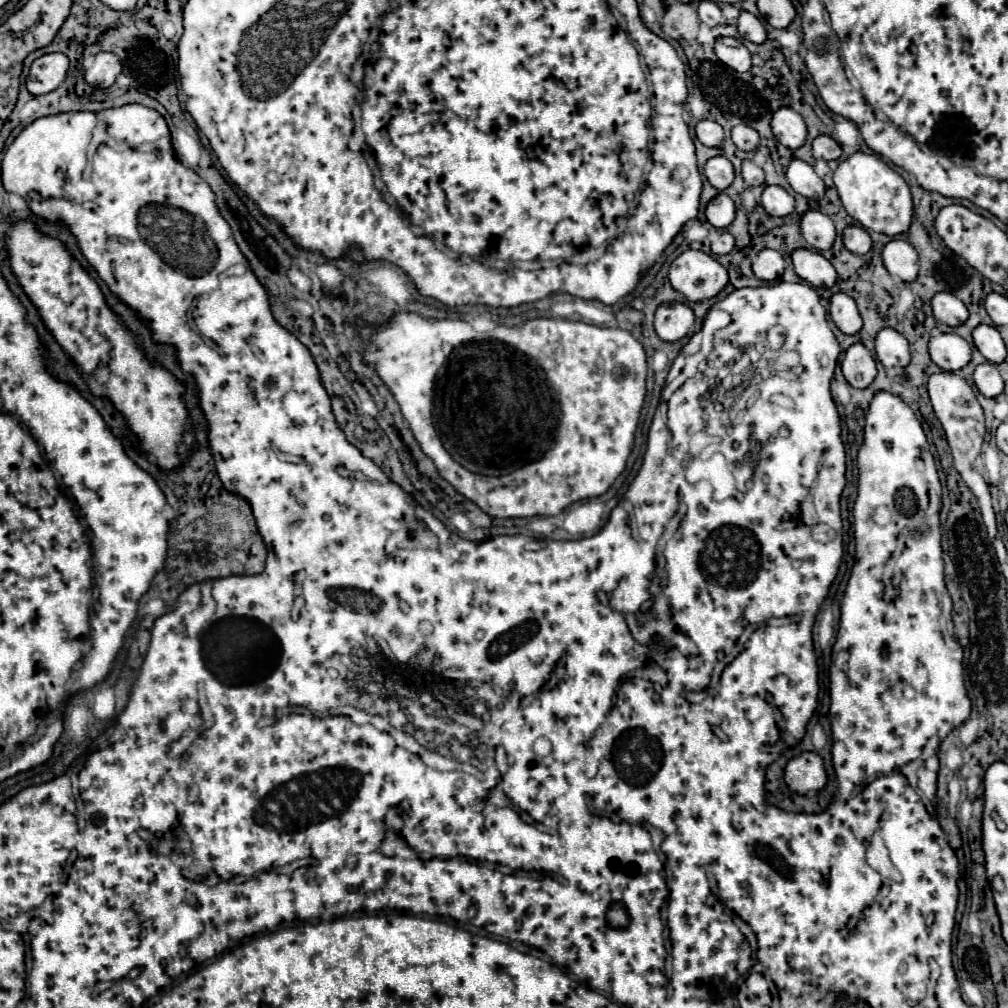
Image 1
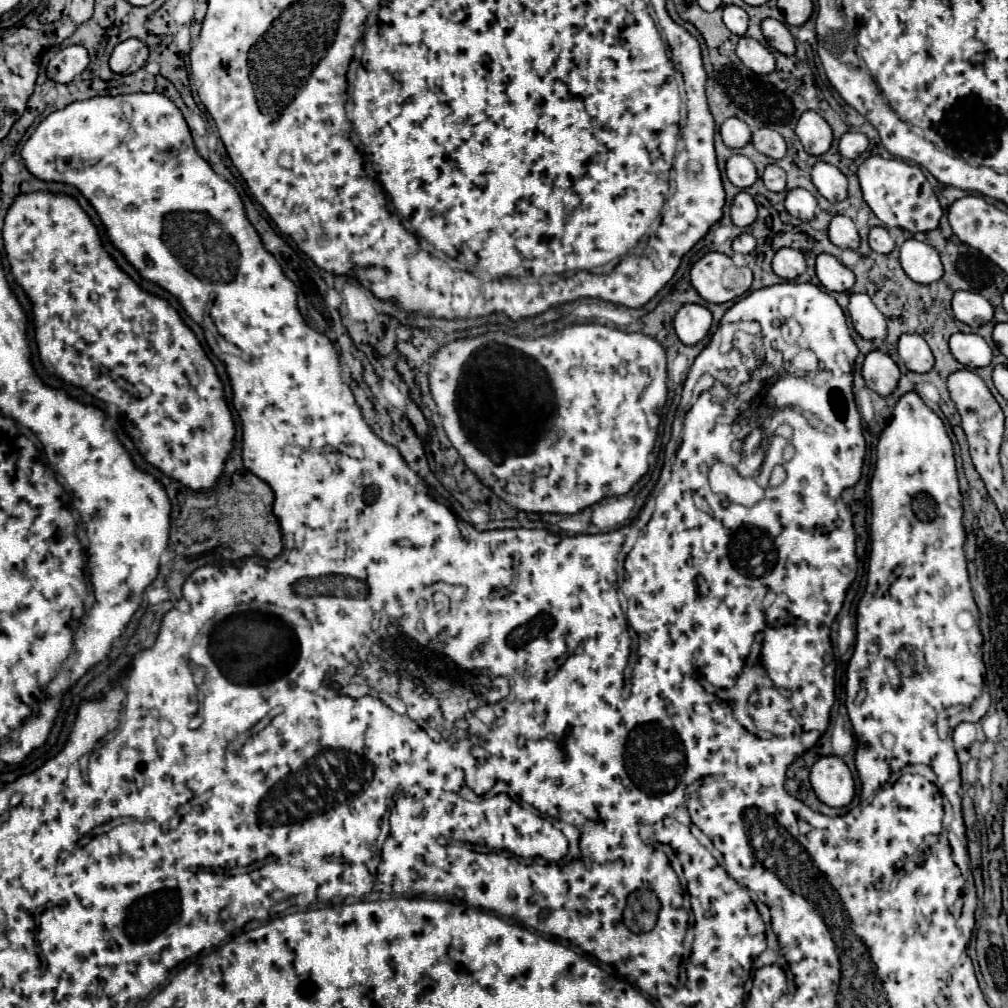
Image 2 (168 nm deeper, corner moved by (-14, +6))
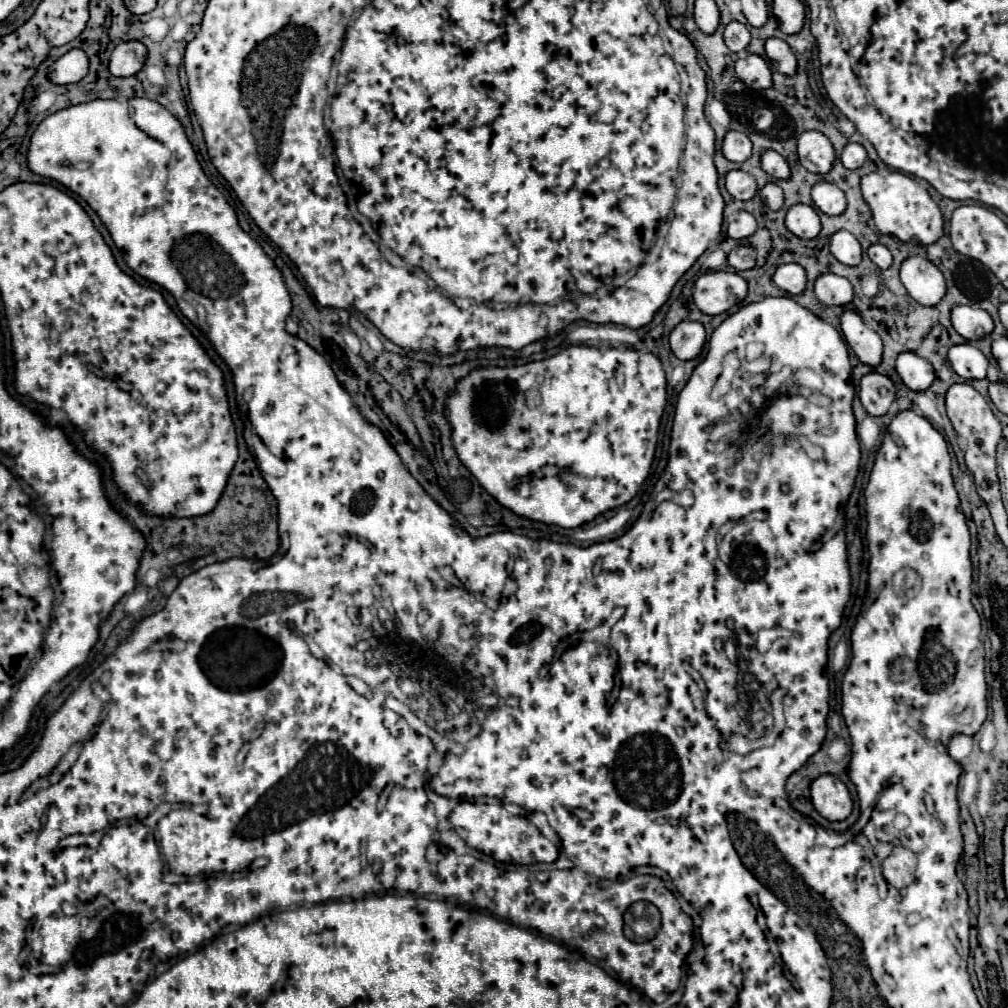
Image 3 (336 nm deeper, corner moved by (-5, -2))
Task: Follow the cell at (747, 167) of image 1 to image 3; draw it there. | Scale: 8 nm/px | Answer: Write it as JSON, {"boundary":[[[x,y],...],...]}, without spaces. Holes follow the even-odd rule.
{"boundary":[[[767,182],[761,190],[761,200],[765,202],[765,206],[769,206],[771,210],[779,210],[783,206],[783,190],[775,184],[775,182]]]}

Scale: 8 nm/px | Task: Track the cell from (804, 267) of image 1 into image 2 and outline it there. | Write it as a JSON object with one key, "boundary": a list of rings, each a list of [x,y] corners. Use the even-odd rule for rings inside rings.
{"boundary":[[[820,254],[816,258],[816,276],[826,290],[848,292],[854,286],[854,274],[850,268],[840,264],[830,254]]]}

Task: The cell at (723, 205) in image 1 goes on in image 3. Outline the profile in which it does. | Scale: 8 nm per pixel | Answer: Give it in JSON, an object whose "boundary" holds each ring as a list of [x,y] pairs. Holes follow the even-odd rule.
{"boundary":[[[741,210],[741,212],[737,214],[737,218],[731,220],[729,226],[727,226],[727,234],[729,234],[731,238],[735,238],[735,240],[747,238],[747,236],[751,236],[755,230],[757,230],[755,218],[753,218],[749,212],[745,212],[745,210]]]}

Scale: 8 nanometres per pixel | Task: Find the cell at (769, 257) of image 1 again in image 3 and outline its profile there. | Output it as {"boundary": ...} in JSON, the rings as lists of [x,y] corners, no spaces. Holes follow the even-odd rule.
{"boundary":[[[781,264],[773,274],[773,284],[789,292],[791,296],[801,294],[805,290],[805,282],[805,270],[799,264]]]}

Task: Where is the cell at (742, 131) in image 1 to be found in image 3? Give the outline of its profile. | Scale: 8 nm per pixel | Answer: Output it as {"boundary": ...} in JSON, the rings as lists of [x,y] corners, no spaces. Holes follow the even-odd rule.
{"boundary":[[[765,150],[761,154],[761,168],[773,178],[789,178],[789,164],[781,154],[773,150]]]}

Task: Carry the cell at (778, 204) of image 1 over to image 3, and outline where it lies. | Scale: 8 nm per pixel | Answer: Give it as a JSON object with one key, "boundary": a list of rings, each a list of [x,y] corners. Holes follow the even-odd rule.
{"boundary":[[[793,204],[793,208],[787,210],[785,216],[785,226],[799,238],[815,238],[821,230],[821,222],[819,216],[815,212],[815,208],[807,206],[807,204]]]}

